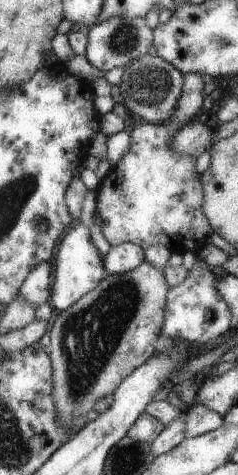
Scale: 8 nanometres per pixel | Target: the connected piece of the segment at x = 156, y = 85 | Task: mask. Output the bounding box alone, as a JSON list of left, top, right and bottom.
[119,54,185,124]

